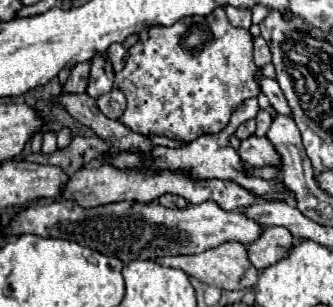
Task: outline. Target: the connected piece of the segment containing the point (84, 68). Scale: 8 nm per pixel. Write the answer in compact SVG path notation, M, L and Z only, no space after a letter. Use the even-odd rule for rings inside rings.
M80 62L70 70L70 78L64 84L64 92L72 92L72 94L82 94L86 90L88 84L88 76L90 76L90 62Z

